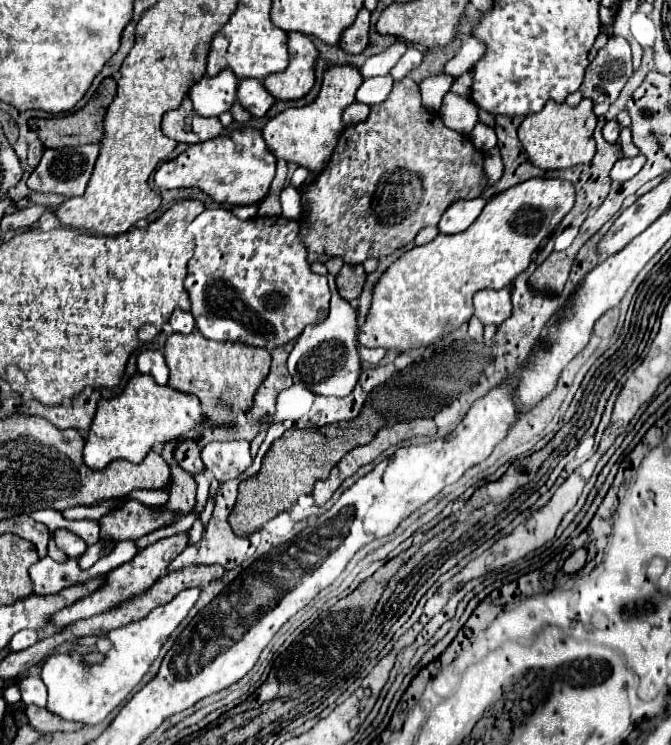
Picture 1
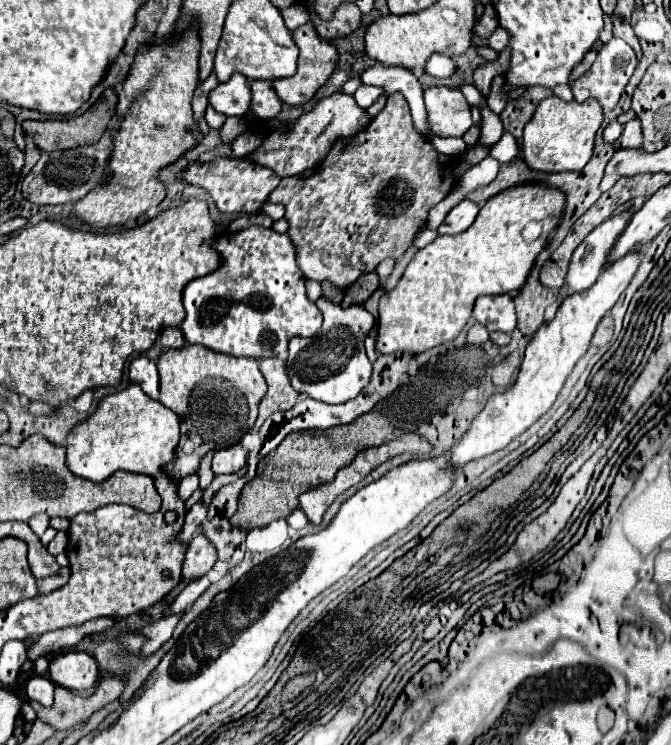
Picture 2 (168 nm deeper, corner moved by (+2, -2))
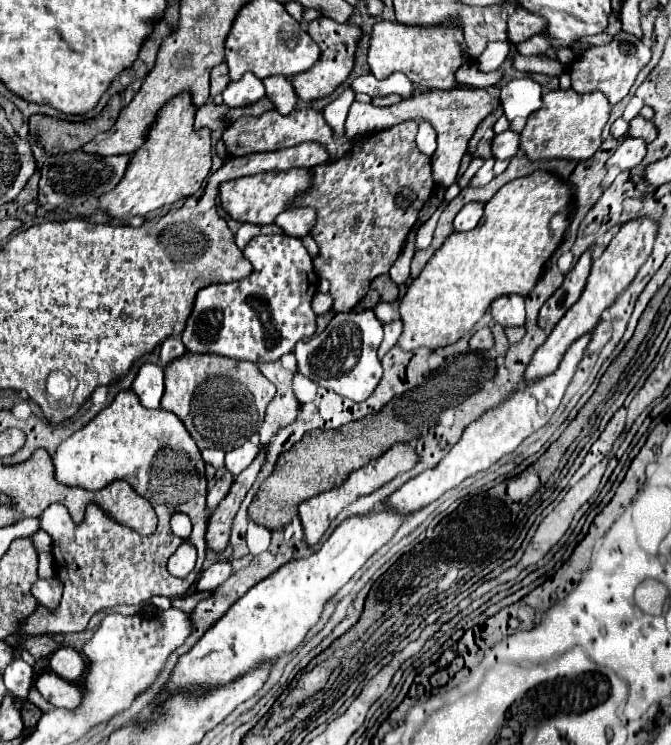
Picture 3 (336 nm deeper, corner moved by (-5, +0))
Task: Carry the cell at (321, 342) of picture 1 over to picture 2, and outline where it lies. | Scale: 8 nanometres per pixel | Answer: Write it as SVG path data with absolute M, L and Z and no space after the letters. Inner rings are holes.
M317 300L323 314L323 326L311 338L291 338L287 374L297 392L325 404L343 404L355 398L371 380L371 362L365 354L363 340L375 326L375 318L363 306L341 308L339 304Z

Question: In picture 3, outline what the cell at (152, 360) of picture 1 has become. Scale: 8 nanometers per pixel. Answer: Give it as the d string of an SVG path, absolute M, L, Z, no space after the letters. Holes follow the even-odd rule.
M144 364L132 384L132 390L140 396L146 408L158 408L164 394L164 370L158 364Z

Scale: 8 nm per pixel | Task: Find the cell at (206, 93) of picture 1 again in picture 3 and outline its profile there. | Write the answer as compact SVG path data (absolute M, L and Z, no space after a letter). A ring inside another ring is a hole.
M246 72L240 80L230 82L222 92L226 106L246 106L264 98L264 84L254 74Z

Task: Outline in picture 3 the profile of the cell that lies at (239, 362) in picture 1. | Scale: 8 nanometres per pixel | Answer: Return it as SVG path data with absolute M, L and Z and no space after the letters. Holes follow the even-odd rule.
M186 352L184 356L174 358L164 368L164 382L166 382L166 390L162 396L162 408L168 412L174 412L184 422L186 430L190 432L190 436L194 438L200 450L216 448L222 452L230 452L236 446L242 446L262 426L264 410L276 394L276 386L268 378L264 378L260 368L254 366L252 362L232 360L226 356L214 356L214 354Z

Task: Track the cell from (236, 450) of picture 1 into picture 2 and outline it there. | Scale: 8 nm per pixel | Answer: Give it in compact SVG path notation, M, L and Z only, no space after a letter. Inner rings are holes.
M231 446L217 450L213 456L213 472L215 474L233 474L239 472L247 462L247 454L241 446Z

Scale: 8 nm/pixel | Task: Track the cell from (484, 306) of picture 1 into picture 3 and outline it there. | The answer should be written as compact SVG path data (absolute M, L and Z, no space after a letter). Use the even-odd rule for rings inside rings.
M498 296L490 304L490 314L500 326L524 326L524 298L522 296Z

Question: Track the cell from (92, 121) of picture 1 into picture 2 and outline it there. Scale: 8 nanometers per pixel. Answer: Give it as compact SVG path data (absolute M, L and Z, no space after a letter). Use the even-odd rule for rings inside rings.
M107 88L101 94L101 98L91 106L91 110L87 110L83 116L69 118L69 120L45 120L45 122L25 120L23 130L27 136L31 136L31 140L37 144L37 148L43 152L69 150L69 148L77 148L77 146L91 146L91 144L97 144L99 138L109 128L109 122L115 116L115 106L117 106L117 94L113 92L113 88Z

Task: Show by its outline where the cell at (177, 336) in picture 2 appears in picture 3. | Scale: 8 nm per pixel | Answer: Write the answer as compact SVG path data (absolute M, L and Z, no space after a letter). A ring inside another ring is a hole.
M170 336L170 338L164 340L162 350L160 350L160 360L162 360L162 364L168 364L170 360L174 360L174 358L178 358L178 356L182 356L182 354L186 354L186 348L184 348L180 336Z

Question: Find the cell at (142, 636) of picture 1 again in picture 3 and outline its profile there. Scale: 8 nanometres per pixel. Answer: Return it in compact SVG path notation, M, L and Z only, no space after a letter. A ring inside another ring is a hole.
M216 562L200 574L200 580L196 582L196 590L200 590L200 592L216 590L230 574L232 574L230 562Z

